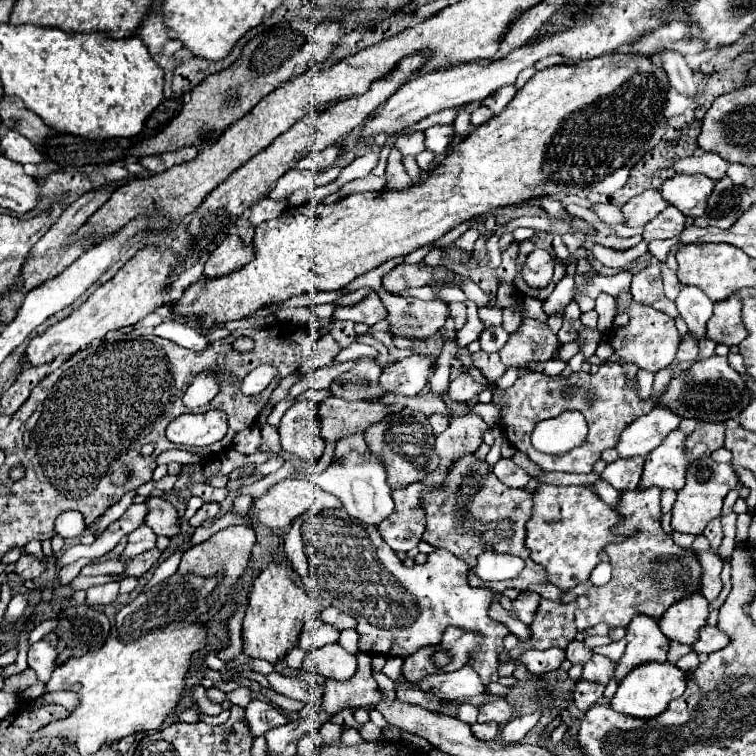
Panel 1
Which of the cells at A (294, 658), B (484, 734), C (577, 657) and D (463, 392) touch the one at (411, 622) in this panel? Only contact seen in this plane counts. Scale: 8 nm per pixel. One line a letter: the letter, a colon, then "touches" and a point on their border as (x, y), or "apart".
A: apart
B: apart
C: apart
D: apart

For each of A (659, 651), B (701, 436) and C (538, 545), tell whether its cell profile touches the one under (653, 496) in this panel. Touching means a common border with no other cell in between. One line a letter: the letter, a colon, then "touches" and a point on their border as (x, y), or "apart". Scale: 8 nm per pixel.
A: touches (643, 615)
B: apart
C: touches (612, 532)

